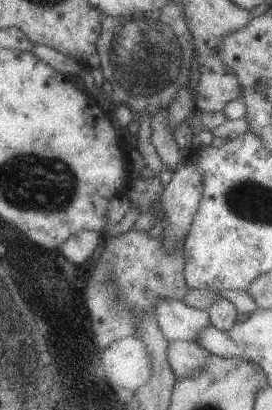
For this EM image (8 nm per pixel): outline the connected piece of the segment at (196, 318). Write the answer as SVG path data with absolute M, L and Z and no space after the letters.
M157 299L153 315L169 343L176 340L195 342L199 333L210 325L207 310L187 306L178 300Z

